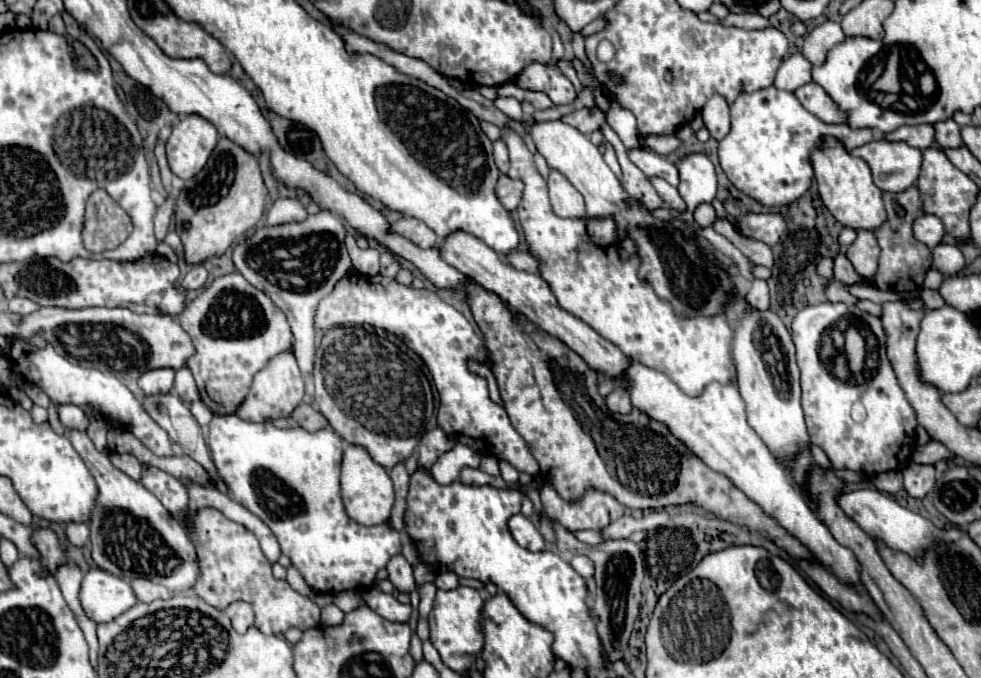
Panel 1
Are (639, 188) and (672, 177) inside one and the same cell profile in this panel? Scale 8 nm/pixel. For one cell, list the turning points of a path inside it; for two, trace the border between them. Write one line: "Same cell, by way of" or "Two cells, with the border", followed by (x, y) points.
Two cells, with the border (628, 151), (627, 154), (631, 162), (650, 179)

